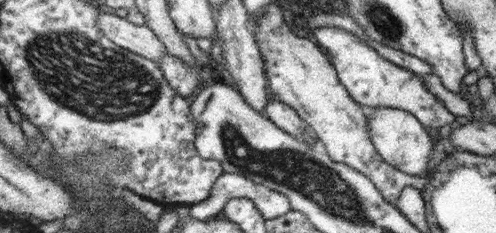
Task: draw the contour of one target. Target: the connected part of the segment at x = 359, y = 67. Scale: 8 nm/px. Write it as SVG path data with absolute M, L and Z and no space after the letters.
M318 26L312 29L313 35L328 53L333 57L340 80L349 89L352 96L368 108L403 109L414 114L426 127L442 127L454 124L454 116L444 106L438 97L434 96L418 74L404 69L389 59L384 59L373 47L352 32L336 26Z

